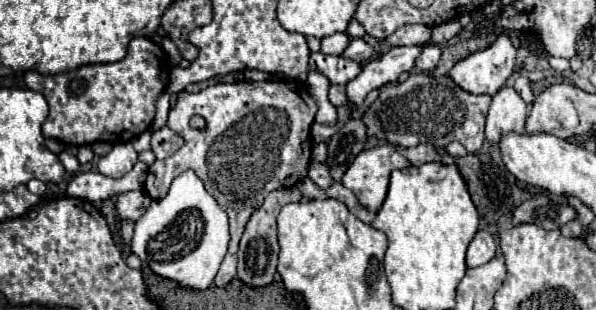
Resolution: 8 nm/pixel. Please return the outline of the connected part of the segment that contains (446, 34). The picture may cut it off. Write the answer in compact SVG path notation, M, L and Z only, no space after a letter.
M447 20L439 26L433 28L433 34L429 38L429 44L441 44L441 42L449 42L455 34L459 34L463 30L459 20Z

